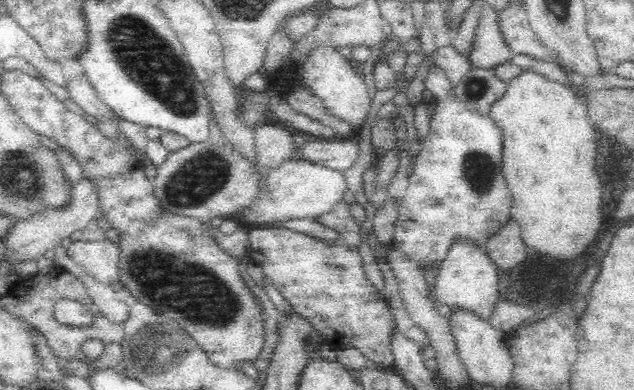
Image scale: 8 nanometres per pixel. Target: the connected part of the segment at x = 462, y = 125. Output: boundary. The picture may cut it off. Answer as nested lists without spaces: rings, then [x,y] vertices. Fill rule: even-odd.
[[[460,100],[442,104],[440,110],[436,112],[434,122],[430,124],[430,132],[426,134],[424,150],[418,154],[418,162],[414,164],[414,172],[412,172],[412,176],[410,176],[410,186],[408,186],[404,198],[400,200],[400,206],[398,206],[398,222],[396,222],[396,226],[394,226],[394,236],[392,236],[392,240],[390,240],[392,250],[394,250],[402,260],[414,264],[414,266],[416,266],[416,272],[420,272],[424,278],[430,276],[432,280],[436,280],[436,276],[440,274],[442,262],[446,262],[446,258],[448,258],[448,254],[450,254],[450,250],[452,250],[454,246],[466,246],[466,244],[470,244],[470,248],[472,248],[474,252],[480,250],[480,252],[484,254],[486,248],[488,248],[488,244],[490,244],[490,240],[492,240],[496,234],[500,234],[500,230],[504,230],[504,226],[508,226],[508,224],[512,222],[514,196],[512,196],[512,190],[508,188],[508,182],[506,182],[506,178],[504,178],[502,168],[504,168],[504,134],[502,134],[502,130],[496,126],[496,122],[494,122],[490,116],[484,116],[484,118],[482,118],[480,114],[468,110]]]

